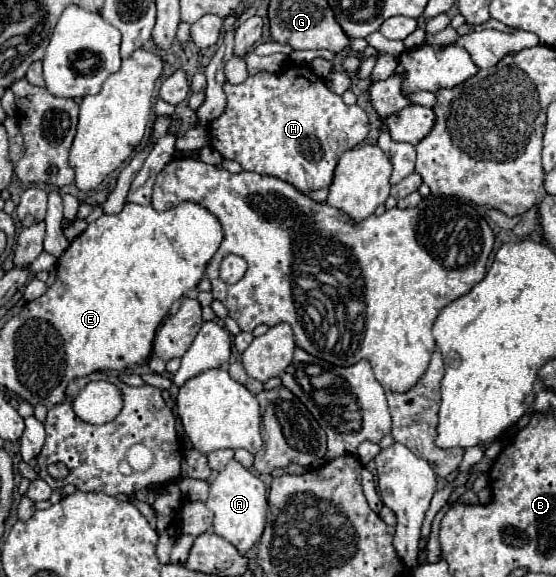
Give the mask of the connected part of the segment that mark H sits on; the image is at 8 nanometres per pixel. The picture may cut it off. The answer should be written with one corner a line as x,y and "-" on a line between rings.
292,64
290,68
272,74
262,70
258,74
248,76
242,84
230,84
226,80
222,88
226,94
226,108
208,126
212,148
216,148
224,158
240,162
244,170
276,176
284,182
290,182
304,194
328,188
332,184
340,154
354,148
368,136
366,112
358,104
344,104
342,96
330,92
324,80
320,80
310,70
310,66

